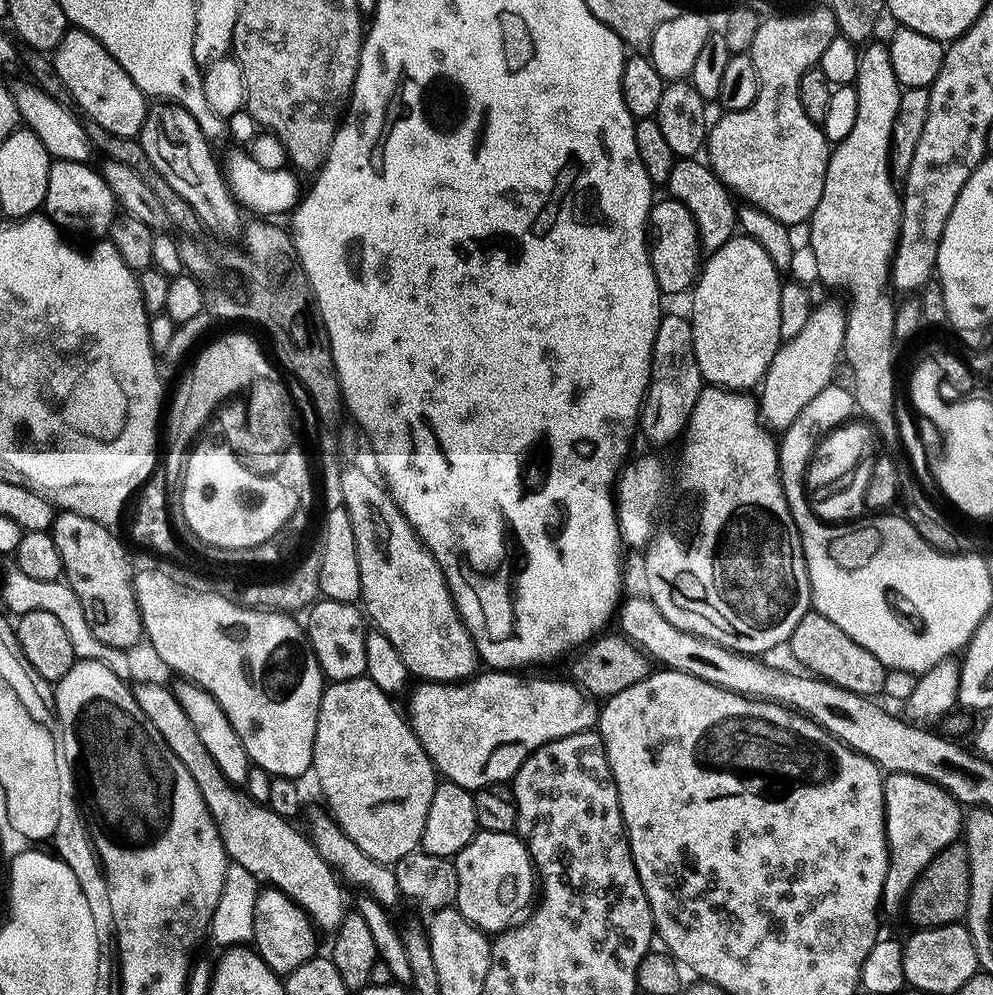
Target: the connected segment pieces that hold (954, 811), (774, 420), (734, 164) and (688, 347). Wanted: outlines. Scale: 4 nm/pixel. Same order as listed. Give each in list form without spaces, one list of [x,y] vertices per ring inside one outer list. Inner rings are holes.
[[[899,774],[887,777],[884,786],[884,815],[888,825],[888,850],[892,853],[892,865],[886,878],[882,908],[887,915],[889,912],[896,916],[905,911],[909,892],[936,856],[961,839],[966,816],[960,803],[937,784],[923,780],[921,776]]]
[[[843,303],[824,304],[815,309],[806,322],[806,328],[793,340],[787,341],[773,360],[765,374],[758,395],[758,411],[763,423],[773,433],[783,434],[822,394],[822,390],[833,387],[836,367],[841,366],[847,334],[847,311]]]
[[[766,88],[760,90],[758,102],[745,112],[729,112],[721,115],[721,120],[711,125],[706,137],[706,160],[721,183],[732,194],[744,199],[745,205],[757,208],[778,222],[796,230],[799,224],[807,225],[818,202],[822,200],[822,190],[826,186],[826,170],[833,149],[824,136],[821,125],[815,124],[802,110],[800,88]]]
[[[665,315],[660,321],[658,338],[652,351],[652,377],[644,409],[640,412],[639,431],[652,444],[672,444],[683,437],[691,422],[699,396],[706,387],[698,358],[695,357],[692,321],[687,315]]]

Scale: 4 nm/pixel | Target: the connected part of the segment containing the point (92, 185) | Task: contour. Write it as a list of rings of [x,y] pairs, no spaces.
[[[55,161],[45,188],[42,212],[61,230],[85,228],[86,231],[100,236],[96,238],[104,238],[111,233],[112,225],[118,219],[118,205],[103,177],[92,168],[88,164],[74,161]]]

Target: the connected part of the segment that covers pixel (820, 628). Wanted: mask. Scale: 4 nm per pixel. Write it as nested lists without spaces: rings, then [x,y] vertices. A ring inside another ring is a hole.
[[[815,610],[802,618],[798,630],[794,630],[790,641],[791,648],[793,658],[813,677],[826,680],[829,684],[837,684],[838,687],[865,698],[876,698],[876,695],[879,697],[884,691],[889,669],[885,668],[882,662],[878,662],[878,658],[874,658],[870,650],[858,646],[854,638],[842,634],[842,630],[834,626],[834,622],[830,622]]]

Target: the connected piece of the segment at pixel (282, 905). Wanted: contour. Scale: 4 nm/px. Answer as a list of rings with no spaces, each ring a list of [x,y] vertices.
[[[273,888],[263,889],[259,893],[253,943],[260,957],[276,975],[286,978],[300,969],[302,965],[317,959],[319,952],[316,935],[318,935],[317,929],[309,919],[308,913],[291,897]]]

